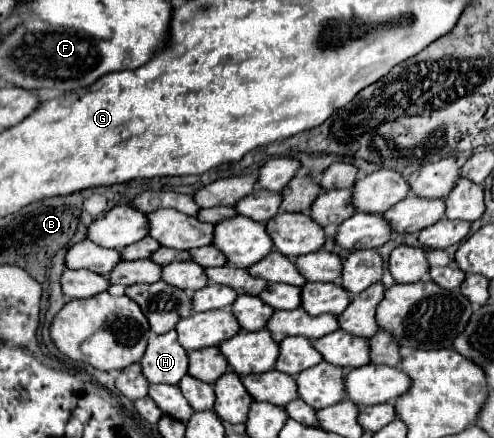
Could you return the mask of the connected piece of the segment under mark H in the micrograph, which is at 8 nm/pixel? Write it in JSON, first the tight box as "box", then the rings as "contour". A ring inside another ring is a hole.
{"box":[140,330,188,384],"contour":[[[174,330],[160,336],[150,334],[140,366],[150,384],[178,384],[186,376],[188,356],[178,344]]]}

